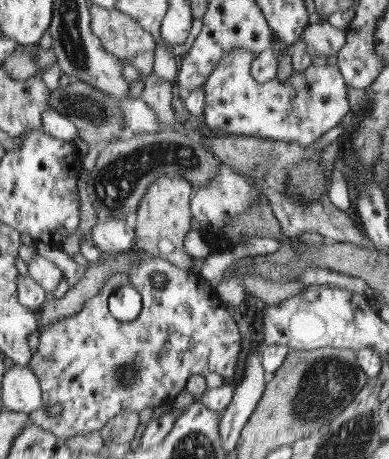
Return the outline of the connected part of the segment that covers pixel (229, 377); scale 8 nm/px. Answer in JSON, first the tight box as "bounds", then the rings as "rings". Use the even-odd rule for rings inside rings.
{"bounds":[28,247,241,439],"rings":[[[135,247],[131,248],[131,252],[139,252],[139,261],[133,263],[131,271],[111,275],[99,293],[85,301],[81,311],[47,322],[39,331],[39,346],[28,367],[41,383],[43,407],[31,412],[29,417],[31,423],[53,432],[55,436],[69,439],[77,434],[103,431],[106,424],[123,410],[140,413],[145,408],[155,409],[166,403],[172,404],[186,389],[187,380],[192,375],[205,377],[216,373],[223,376],[227,383],[233,383],[241,351],[241,335],[231,311],[225,307],[223,295],[219,294],[219,287],[211,287],[211,283],[200,274],[177,267],[170,260],[149,255]],[[153,273],[165,275],[167,282],[163,288],[153,287]],[[119,288],[137,291],[135,310],[131,315],[111,315],[109,311],[109,297]],[[53,404],[61,404],[63,411],[52,418],[45,407]]]}

